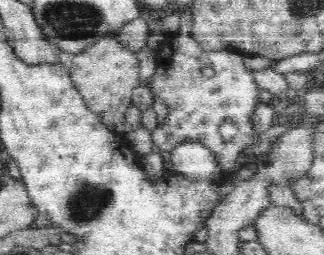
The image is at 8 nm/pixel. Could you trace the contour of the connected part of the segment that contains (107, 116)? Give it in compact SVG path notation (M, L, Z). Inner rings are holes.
M118 30L110 31L102 40L92 44L86 51L68 56L67 65L73 83L83 96L83 101L88 105L88 108L101 118L102 124L105 124L113 132L118 130L118 133L122 133L122 128L118 128L118 126L124 122L124 113L128 107L133 105L132 95L140 82L138 75L140 62L132 50L121 44L119 38L116 37L117 32Z

